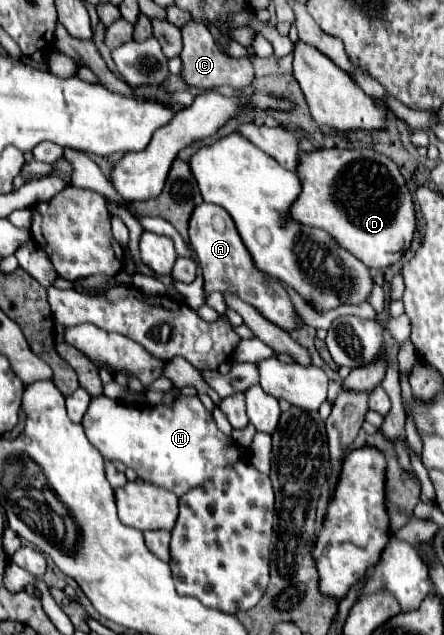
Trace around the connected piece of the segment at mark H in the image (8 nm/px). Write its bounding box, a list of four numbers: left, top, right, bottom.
[82,395,244,497]

